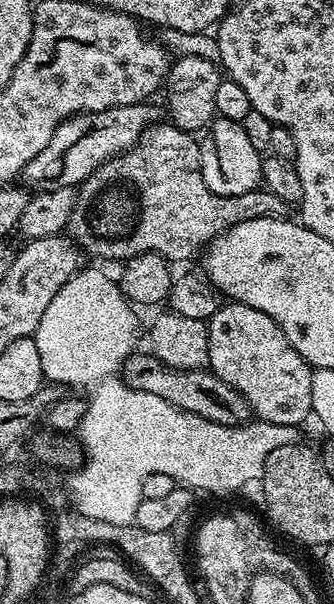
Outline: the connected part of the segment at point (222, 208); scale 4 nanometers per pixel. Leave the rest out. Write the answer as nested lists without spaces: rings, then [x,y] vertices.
[[[173,124],[148,126],[140,140],[122,154],[110,158],[88,180],[90,186],[90,218],[82,212],[70,217],[69,237],[79,250],[94,258],[119,258],[125,260],[141,254],[159,254],[161,258],[177,264],[197,255],[209,246],[213,238],[225,234],[236,224],[259,217],[260,212],[270,212],[275,199],[264,196],[261,189],[240,196],[219,196],[204,184],[202,152],[193,133]]]

